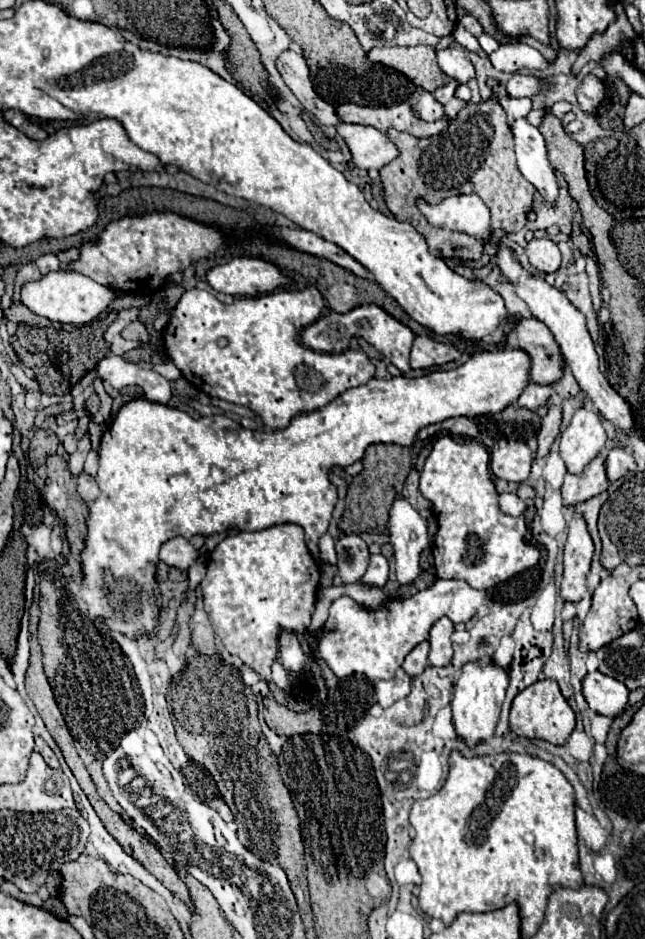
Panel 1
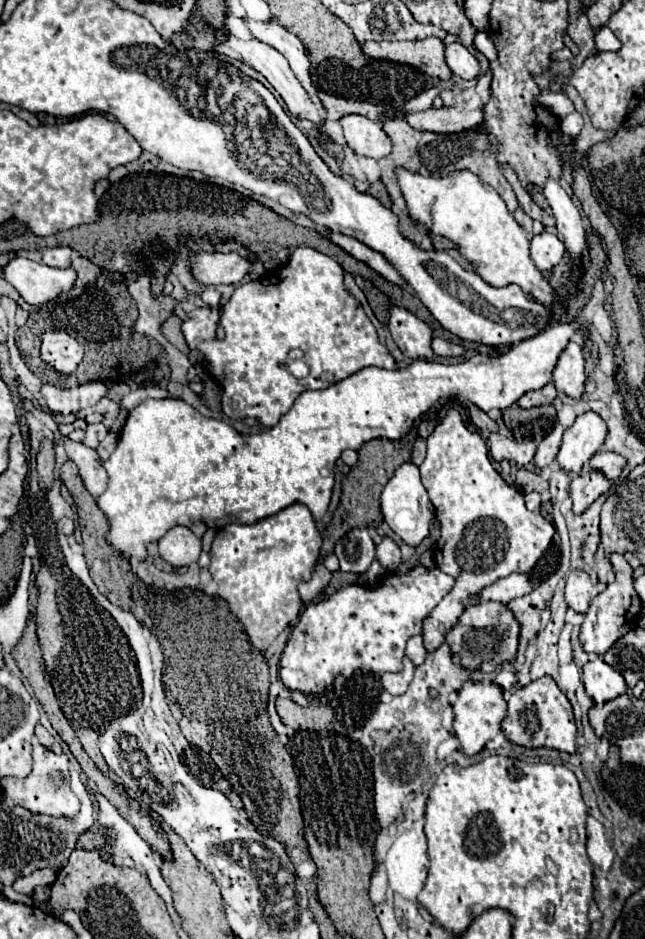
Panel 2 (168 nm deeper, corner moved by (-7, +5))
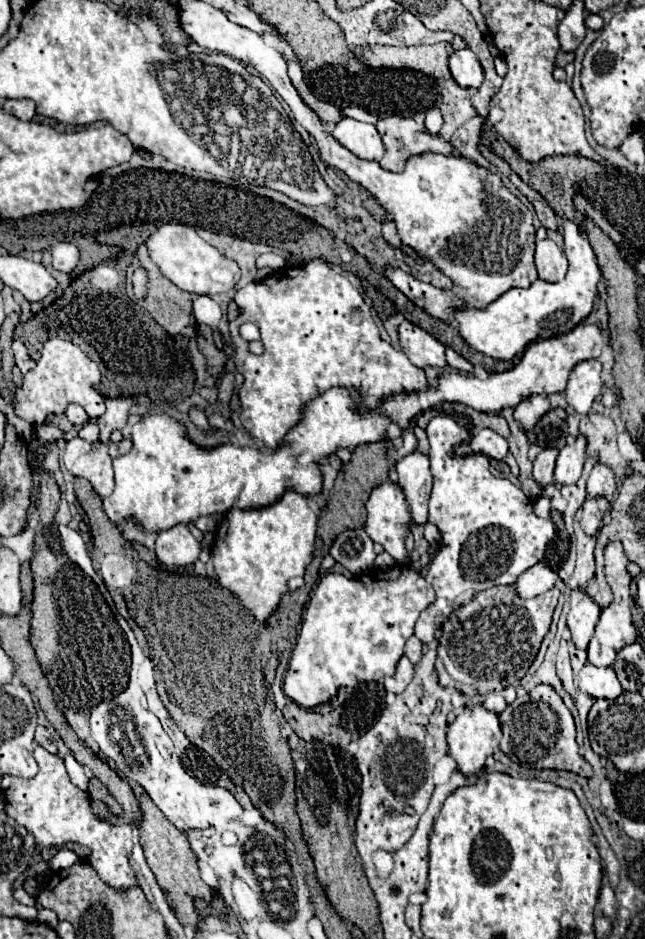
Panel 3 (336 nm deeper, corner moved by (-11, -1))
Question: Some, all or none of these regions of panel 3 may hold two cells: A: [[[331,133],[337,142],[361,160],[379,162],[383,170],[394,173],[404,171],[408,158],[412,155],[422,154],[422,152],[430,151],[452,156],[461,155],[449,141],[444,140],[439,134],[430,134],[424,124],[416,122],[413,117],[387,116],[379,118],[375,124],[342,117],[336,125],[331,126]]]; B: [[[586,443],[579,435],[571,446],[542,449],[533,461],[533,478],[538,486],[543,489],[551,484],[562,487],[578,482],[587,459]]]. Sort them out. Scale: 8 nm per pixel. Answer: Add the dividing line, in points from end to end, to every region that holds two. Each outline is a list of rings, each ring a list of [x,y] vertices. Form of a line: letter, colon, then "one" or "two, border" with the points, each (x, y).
A: two, border (375, 124), (384, 149), (379, 161)
B: two, border (559, 449), (555, 457), (553, 470), (553, 481), (555, 483)

